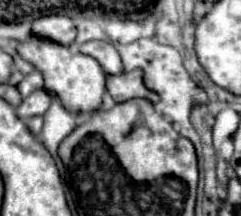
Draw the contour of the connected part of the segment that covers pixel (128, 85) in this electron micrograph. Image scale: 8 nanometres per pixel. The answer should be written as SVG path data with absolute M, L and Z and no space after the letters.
M142 70L106 76L106 92L114 98L114 102L126 102L130 98L146 98L152 104L156 104L160 98L156 92L146 88Z

